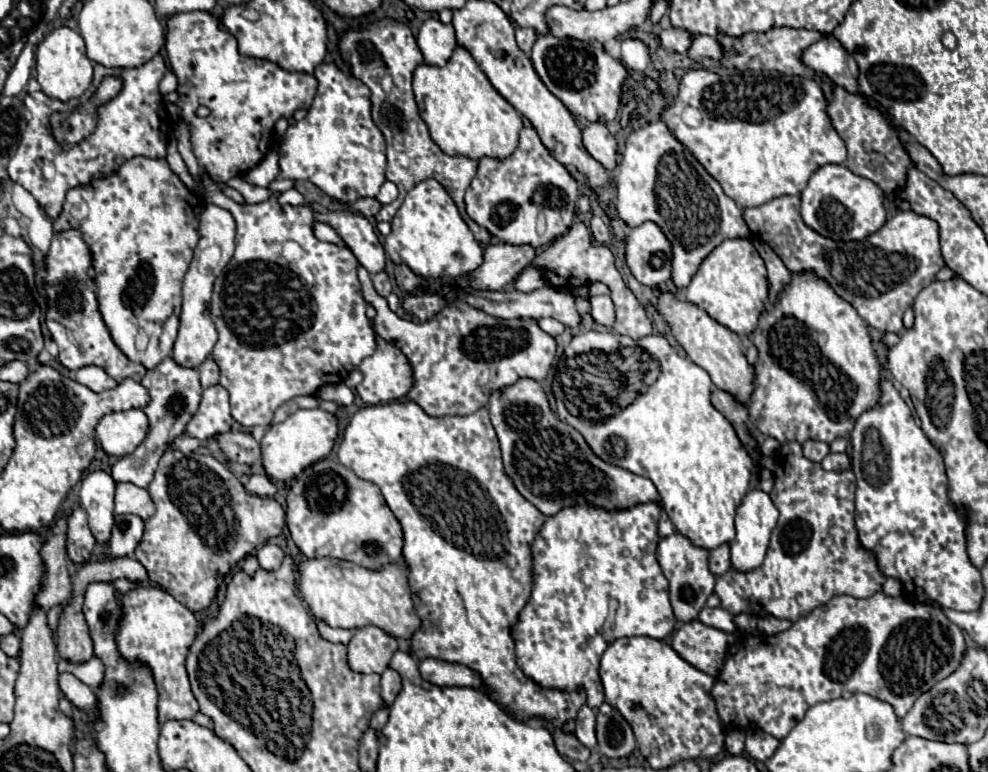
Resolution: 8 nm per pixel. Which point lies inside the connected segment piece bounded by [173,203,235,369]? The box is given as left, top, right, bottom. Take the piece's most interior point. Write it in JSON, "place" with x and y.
{"place":[197,335]}

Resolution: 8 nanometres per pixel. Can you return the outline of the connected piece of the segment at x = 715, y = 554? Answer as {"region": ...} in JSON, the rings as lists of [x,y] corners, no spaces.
{"region":[[[727,543],[709,551],[709,569],[717,577],[731,569],[731,565],[729,565],[729,545]]]}

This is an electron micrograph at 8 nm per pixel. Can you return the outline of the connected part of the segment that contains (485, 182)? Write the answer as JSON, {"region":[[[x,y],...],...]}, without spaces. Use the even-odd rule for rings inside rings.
{"region":[[[533,127],[521,129],[519,145],[509,157],[481,157],[477,175],[465,193],[467,215],[477,225],[485,227],[493,237],[507,245],[529,245],[537,251],[567,233],[575,219],[577,199],[577,181],[549,153]]]}

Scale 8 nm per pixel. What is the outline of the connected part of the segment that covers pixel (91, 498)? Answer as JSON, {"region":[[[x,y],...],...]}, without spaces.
{"region":[[[91,471],[81,481],[79,499],[89,515],[89,527],[99,543],[107,543],[113,527],[113,497],[115,481],[105,471]]]}

